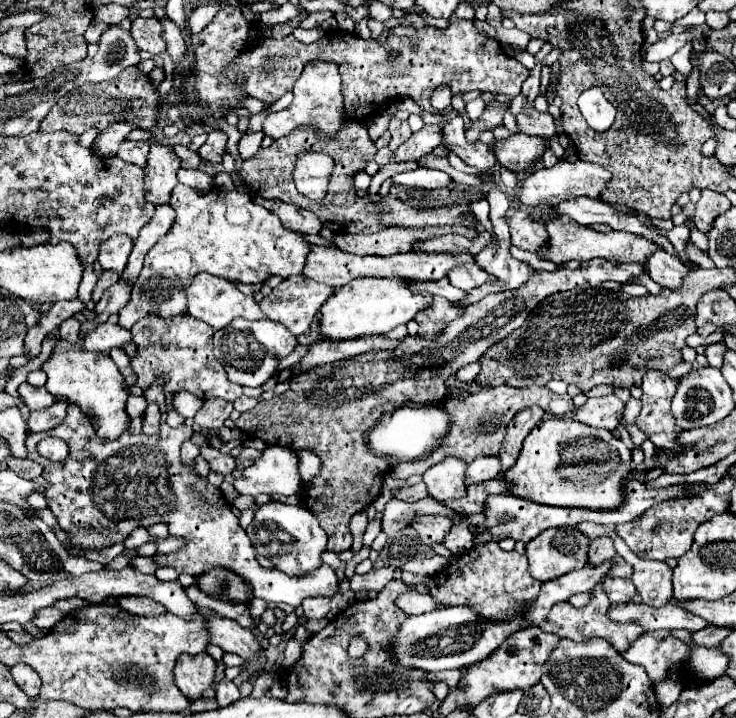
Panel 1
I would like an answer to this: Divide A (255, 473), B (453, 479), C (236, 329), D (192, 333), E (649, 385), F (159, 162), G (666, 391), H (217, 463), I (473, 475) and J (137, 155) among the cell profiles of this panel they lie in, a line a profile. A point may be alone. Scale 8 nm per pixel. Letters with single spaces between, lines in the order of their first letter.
A
B
C
D
E G
F
H
I
J

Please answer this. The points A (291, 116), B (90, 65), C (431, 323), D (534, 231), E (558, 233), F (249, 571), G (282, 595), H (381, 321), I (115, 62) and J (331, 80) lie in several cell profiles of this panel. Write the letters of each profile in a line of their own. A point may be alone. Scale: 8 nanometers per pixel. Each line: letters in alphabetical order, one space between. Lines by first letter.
A J
B I
C
D
E
F G
H

